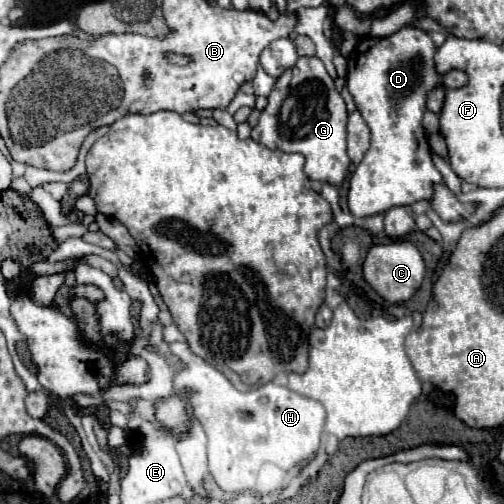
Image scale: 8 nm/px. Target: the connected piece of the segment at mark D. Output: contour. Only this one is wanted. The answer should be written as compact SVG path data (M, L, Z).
M402 27L384 39L362 39L348 57L348 89L372 131L372 143L364 159L350 177L348 207L356 217L386 213L398 205L412 205L432 197L432 185L442 183L442 175L432 163L428 137L422 129L426 95L438 85L456 89L466 85L462 71L440 77L434 69L436 47L418 27Z

